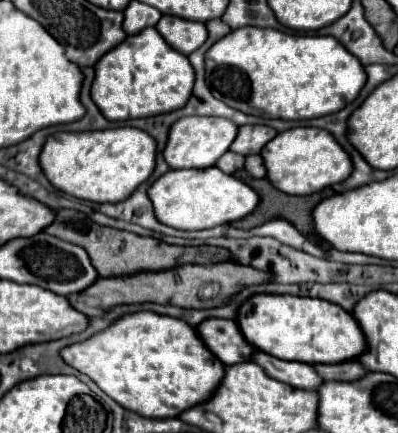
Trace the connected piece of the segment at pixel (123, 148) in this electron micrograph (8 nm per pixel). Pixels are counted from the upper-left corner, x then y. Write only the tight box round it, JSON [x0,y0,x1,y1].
[40,127,156,203]

